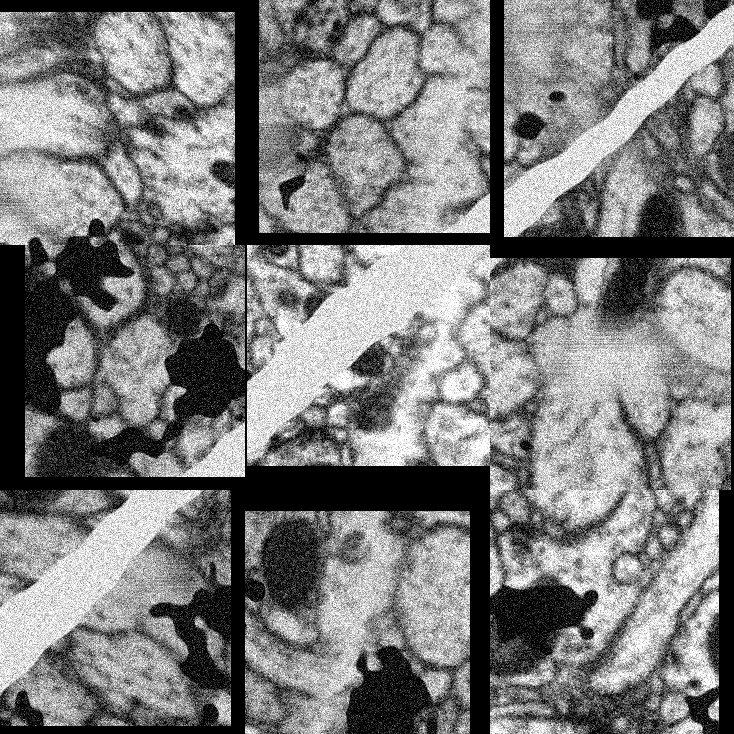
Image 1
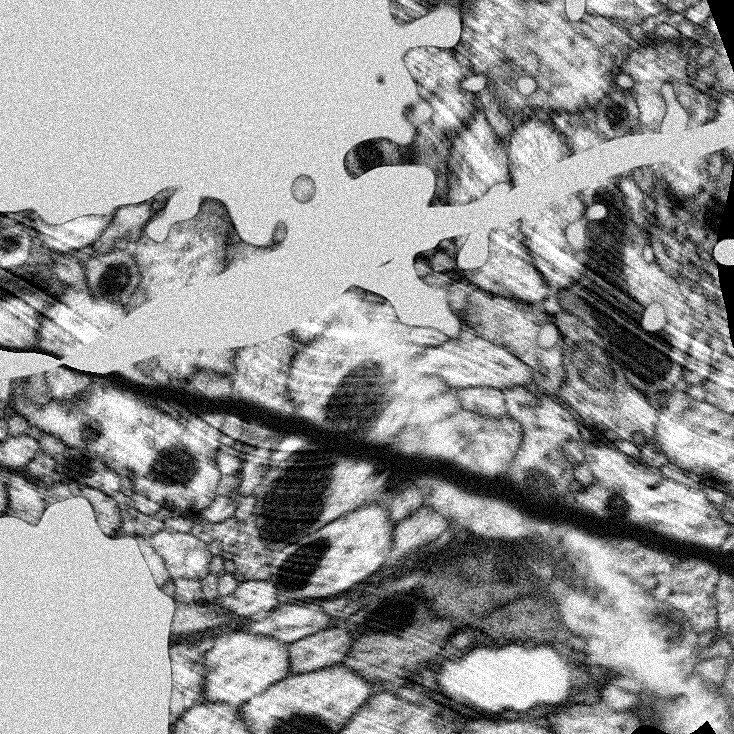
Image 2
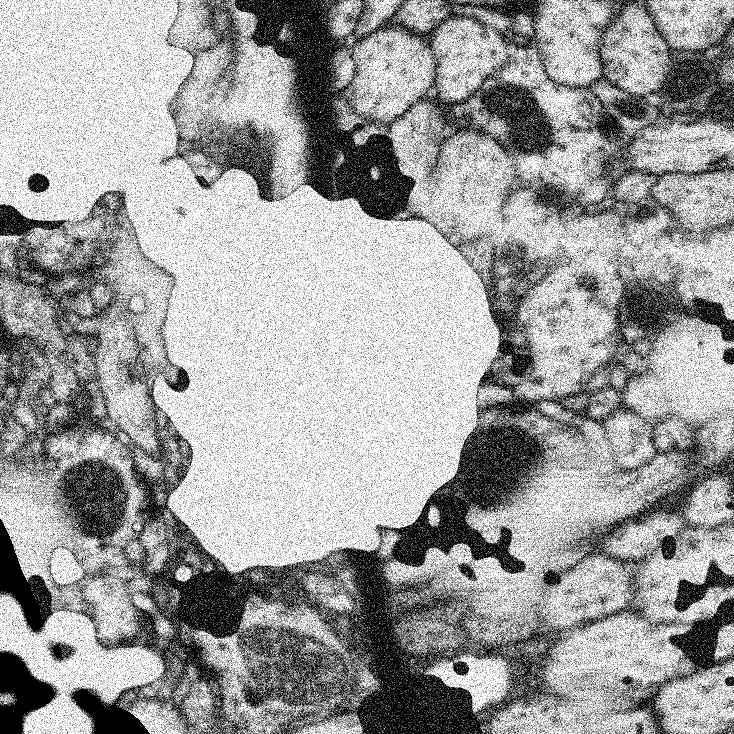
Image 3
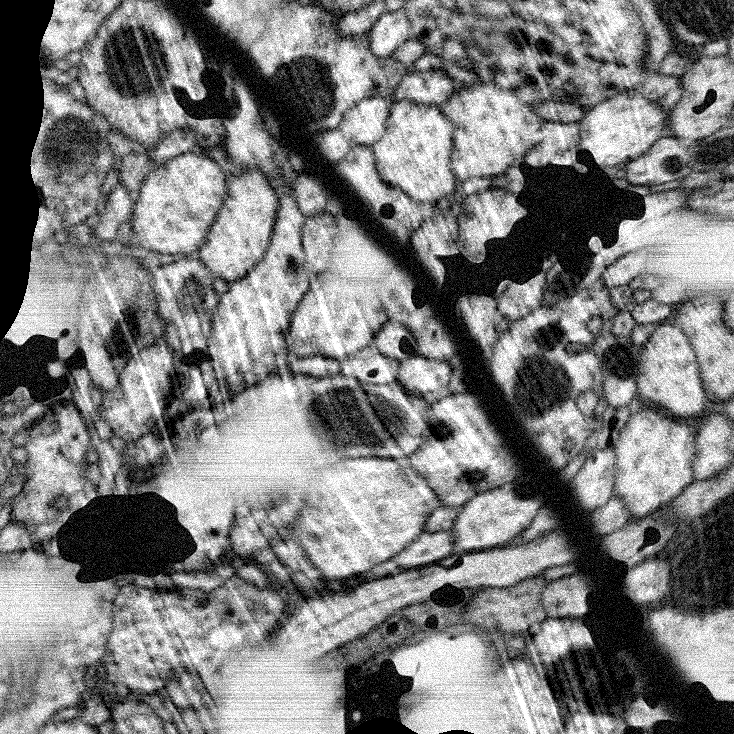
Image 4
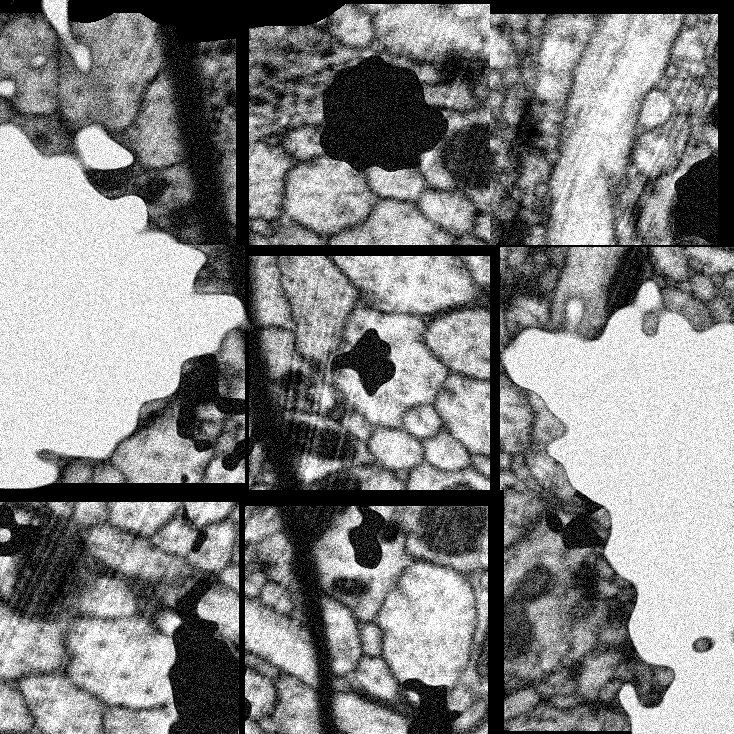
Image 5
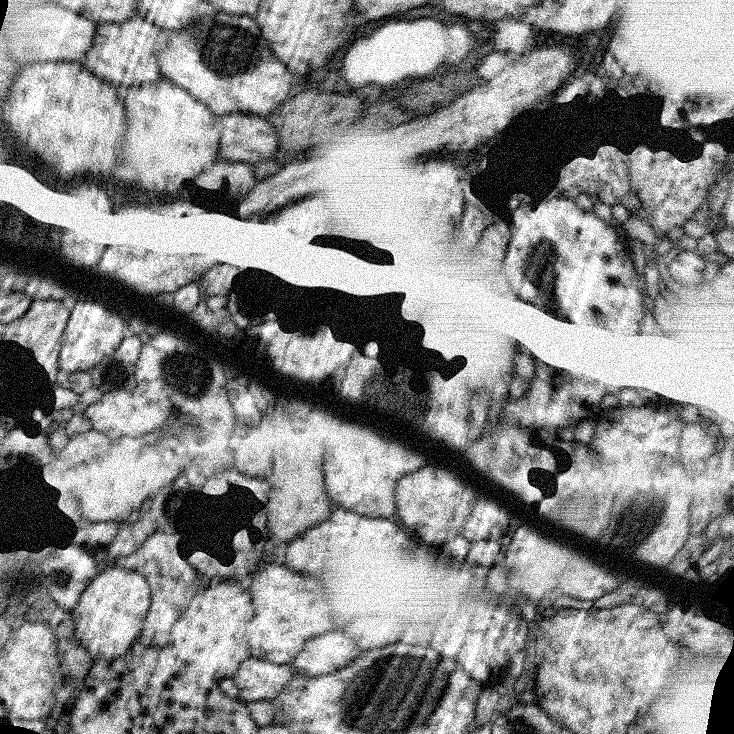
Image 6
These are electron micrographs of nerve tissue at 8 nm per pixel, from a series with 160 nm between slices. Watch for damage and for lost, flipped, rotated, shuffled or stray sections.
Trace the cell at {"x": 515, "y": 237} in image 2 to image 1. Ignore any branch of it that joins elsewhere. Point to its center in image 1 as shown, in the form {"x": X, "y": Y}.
{"x": 645, "y": 397}

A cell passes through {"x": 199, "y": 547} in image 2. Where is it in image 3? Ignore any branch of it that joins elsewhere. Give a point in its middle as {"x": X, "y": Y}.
{"x": 646, "y": 395}

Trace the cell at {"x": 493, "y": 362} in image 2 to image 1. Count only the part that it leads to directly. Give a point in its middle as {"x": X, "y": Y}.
{"x": 495, "y": 375}

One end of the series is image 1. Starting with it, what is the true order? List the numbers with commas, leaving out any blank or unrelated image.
1, 3, 5, 4, 6, 2

